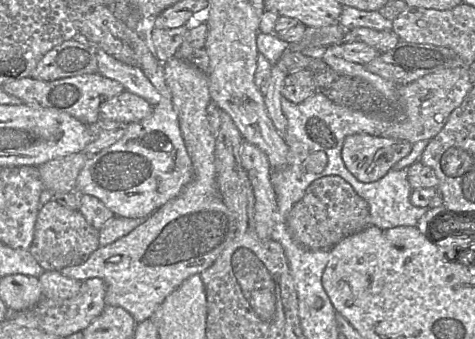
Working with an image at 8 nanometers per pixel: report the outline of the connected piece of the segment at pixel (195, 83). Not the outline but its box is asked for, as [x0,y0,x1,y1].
[59,56,237,323]

